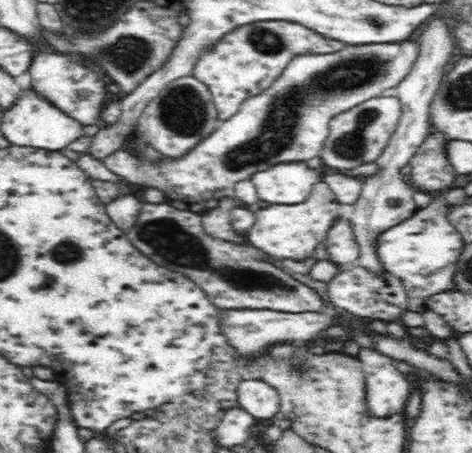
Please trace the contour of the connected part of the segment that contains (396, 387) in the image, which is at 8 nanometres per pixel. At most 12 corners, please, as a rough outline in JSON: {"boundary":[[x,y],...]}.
{"boundary":[[374,340],[358,354],[365,409],[386,419],[406,410],[414,383]]}

